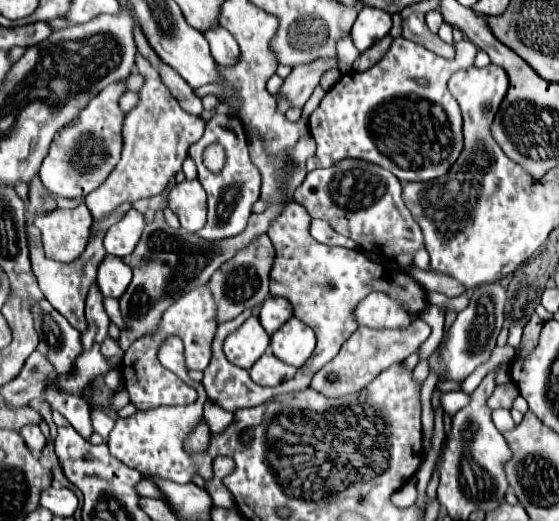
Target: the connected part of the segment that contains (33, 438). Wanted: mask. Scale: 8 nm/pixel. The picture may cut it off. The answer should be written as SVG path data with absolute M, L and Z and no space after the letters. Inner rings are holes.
M26 425L26 427L22 427L20 435L22 435L22 439L26 441L26 445L30 447L30 451L34 455L38 455L44 449L44 445L46 445L46 437L42 435L42 431L40 431L38 425Z

